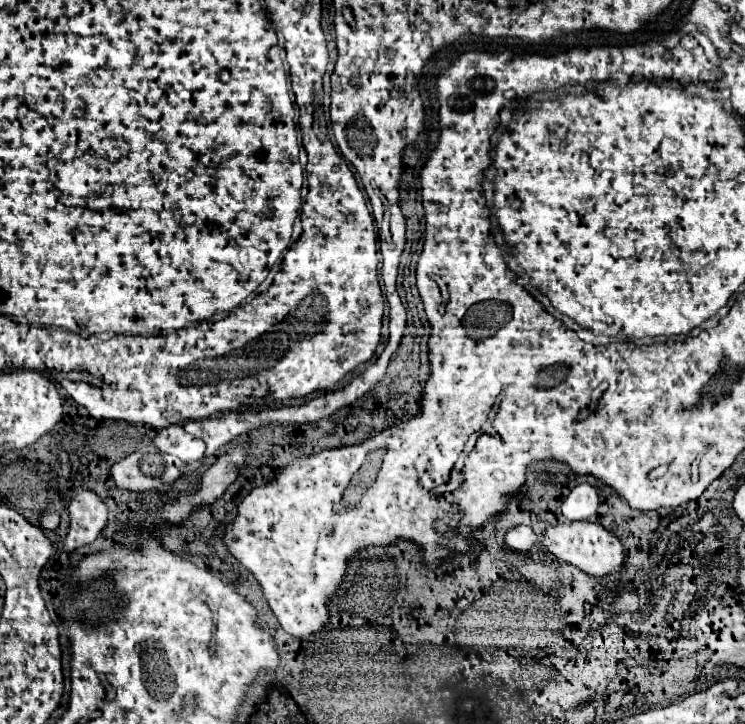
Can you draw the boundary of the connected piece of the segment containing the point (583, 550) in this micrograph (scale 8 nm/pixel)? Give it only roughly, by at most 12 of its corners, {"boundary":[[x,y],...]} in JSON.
{"boundary":[[600,522],[548,526],[540,544],[592,578],[624,572],[624,546]]}

